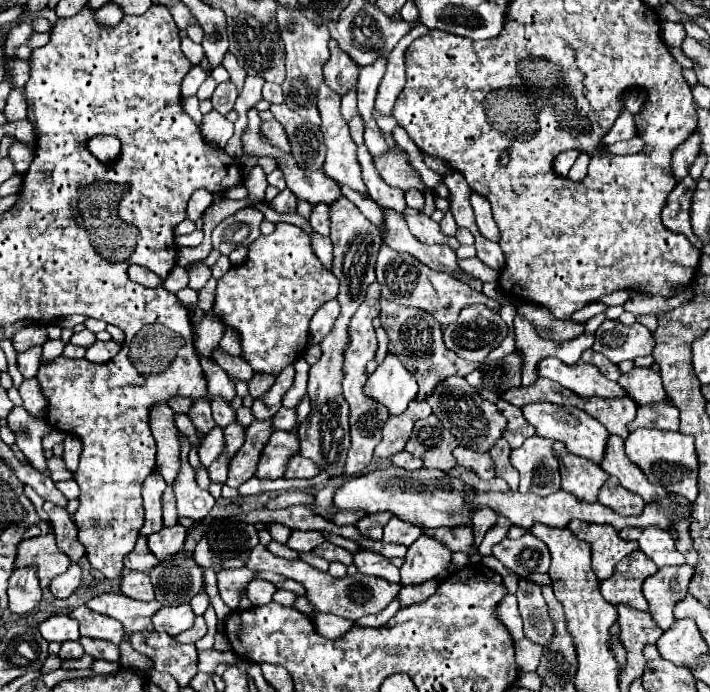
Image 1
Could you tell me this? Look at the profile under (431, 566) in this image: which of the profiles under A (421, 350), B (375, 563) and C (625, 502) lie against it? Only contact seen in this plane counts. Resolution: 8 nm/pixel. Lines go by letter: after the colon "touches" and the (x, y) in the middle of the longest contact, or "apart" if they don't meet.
A: apart
B: touches (400, 576)
C: apart

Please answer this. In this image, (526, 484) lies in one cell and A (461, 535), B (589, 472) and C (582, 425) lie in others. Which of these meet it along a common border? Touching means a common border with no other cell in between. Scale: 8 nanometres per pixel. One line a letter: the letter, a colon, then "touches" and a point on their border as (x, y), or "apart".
A: apart
B: touches (559, 464)
C: touches (545, 437)

